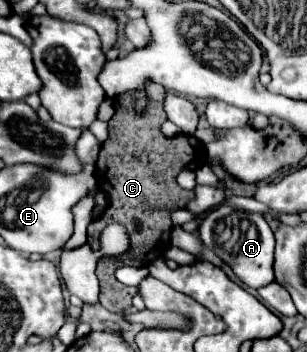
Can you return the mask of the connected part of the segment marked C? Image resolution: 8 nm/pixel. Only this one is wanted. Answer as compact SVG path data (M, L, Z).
M150 82L146 86L146 94L148 94L148 114L136 114L134 110L134 102L132 102L132 94L122 94L116 98L116 114L114 118L108 122L108 140L102 144L102 150L98 154L98 162L96 162L96 184L102 192L106 192L108 197L107 209L104 211L108 223L117 222L126 226L126 230L130 230L130 256L102 256L100 264L98 264L98 278L100 278L100 304L104 308L108 308L110 312L126 312L132 306L132 296L136 294L138 288L128 288L124 284L120 284L118 280L114 280L114 272L118 266L124 264L124 260L130 260L130 264L140 264L146 260L146 266L154 260L164 256L164 252L172 246L170 244L170 234L172 234L172 210L184 208L188 200L192 200L192 192L184 190L176 184L176 176L180 170L184 168L192 168L192 162L196 160L194 148L190 144L190 138L184 134L166 138L160 132L162 122L166 120L166 114L162 110L162 100L166 90L160 84Z

